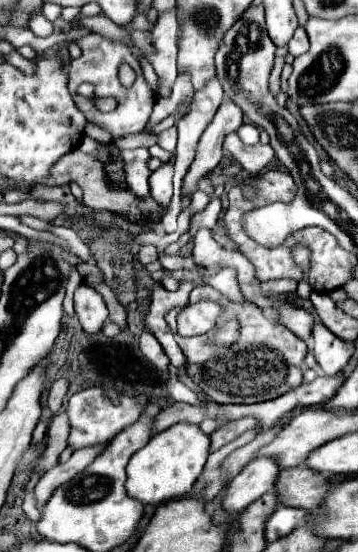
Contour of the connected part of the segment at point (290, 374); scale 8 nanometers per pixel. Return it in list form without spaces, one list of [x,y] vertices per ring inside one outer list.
[[[195,287],[191,291],[189,303],[197,303],[197,301],[215,301],[223,307],[223,313],[217,321],[227,321],[237,317],[241,323],[241,341],[229,349],[217,349],[217,347],[209,347],[207,345],[207,337],[205,335],[195,335],[191,339],[177,339],[179,347],[183,349],[185,357],[187,357],[187,367],[189,367],[189,377],[201,387],[201,391],[205,395],[209,395],[209,399],[213,399],[215,403],[261,403],[261,401],[269,401],[275,397],[281,397],[283,393],[287,393],[289,389],[295,389],[297,385],[301,385],[303,381],[303,357],[307,353],[307,345],[295,335],[291,333],[287,327],[279,325],[279,323],[271,323],[269,319],[265,319],[259,311],[259,307],[255,305],[237,305],[231,303],[227,297],[223,297],[219,291],[211,289],[211,287]]]

